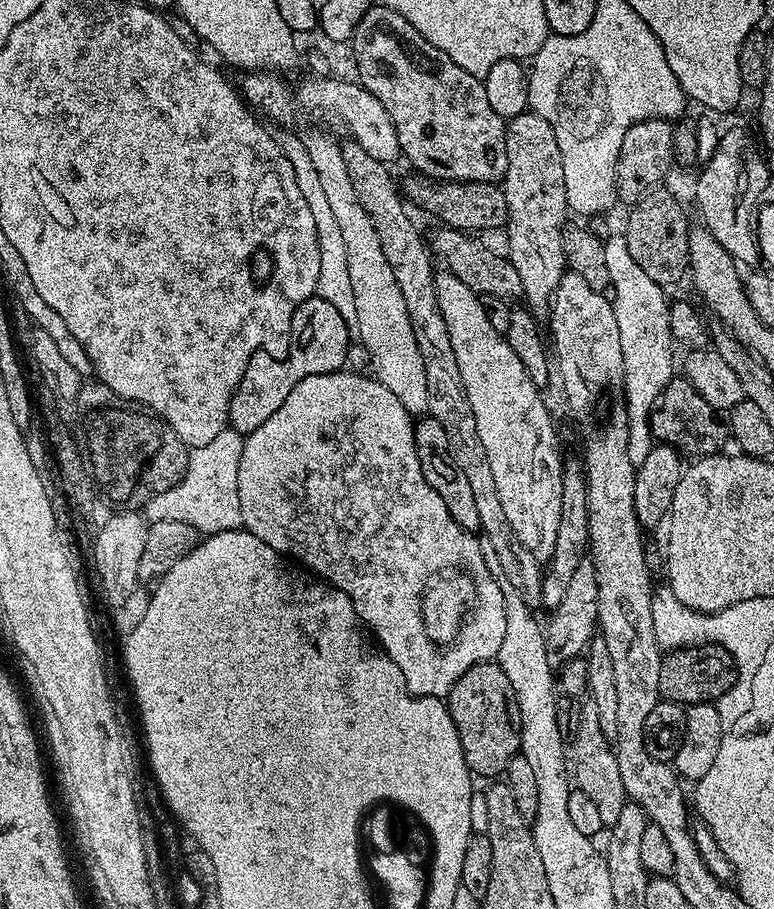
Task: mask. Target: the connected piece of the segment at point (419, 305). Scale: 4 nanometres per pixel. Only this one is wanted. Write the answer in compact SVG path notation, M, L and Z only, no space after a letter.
M348 142L345 143L342 147L342 158L346 158L346 170L350 174L350 182L354 182L354 191L357 192L358 198L356 199L355 203L360 204L362 206L362 210L366 210L366 214L368 215L368 221L374 226L374 230L376 231L376 237L378 238L378 242L382 246L382 254L386 258L386 262L390 266L390 270L394 274L394 282L398 286L398 290L402 290L402 299L406 302L406 314L410 314L410 326L414 330L414 338L418 342L418 350L422 354L422 362L426 366L426 390L428 391L428 412L431 414L434 419L438 422L442 422L442 430L446 430L446 438L448 439L448 446L450 449L450 455L452 461L456 463L457 468L462 470L462 474L466 474L466 479L470 482L470 486L472 487L472 491L474 491L474 503L478 505L478 522L480 523L479 531L481 533L484 532L483 539L486 541L488 539L487 547L490 549L492 547L491 555L494 557L496 555L496 560L500 563L500 568L498 567L499 575L502 577L504 584L509 584L510 586L514 586L514 590L518 590L518 594L522 597L522 602L526 602L526 606L530 609L536 610L541 607L542 601L540 599L540 595L542 594L542 582L544 581L544 577L542 575L542 564L541 561L537 560L536 557L530 554L530 550L526 550L523 548L522 545L518 542L518 538L512 532L512 527L510 526L510 522L506 522L506 514L502 510L502 501L498 498L498 489L494 486L494 474L490 474L490 462L486 458L486 450L482 446L482 442L478 438L478 430L476 429L476 423L474 422L474 414L472 413L472 407L470 406L470 402L466 398L466 390L462 386L462 378L458 374L458 362L454 358L454 350L450 346L450 334L446 330L446 318L442 316L442 310L438 308L438 294L434 290L434 282L432 281L432 277L434 275L434 267L432 268L432 264L434 265L433 257L430 255L430 248L429 245L426 243L425 237L424 240L420 237L420 232L416 229L416 224L414 221L408 217L409 209L406 207L406 200L405 197L402 195L401 189L398 187L397 181L396 184L392 181L392 176L388 173L389 165L385 163L385 161L380 160L376 156L372 156L366 150L362 150L362 146L355 142Z

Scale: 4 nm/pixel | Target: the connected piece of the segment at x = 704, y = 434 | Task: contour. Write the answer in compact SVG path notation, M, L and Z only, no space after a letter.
M673 378L653 411L652 435L661 445L674 448L685 457L699 458L717 455L723 449L720 447L724 444L724 436L726 440L726 428L716 409L698 394L698 390L694 390L689 380Z

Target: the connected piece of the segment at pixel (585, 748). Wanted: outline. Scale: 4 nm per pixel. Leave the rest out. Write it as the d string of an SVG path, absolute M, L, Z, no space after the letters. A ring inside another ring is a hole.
M585 702L580 708L580 717L576 720L576 733L570 736L570 760L574 765L574 784L584 791L584 796L592 800L596 807L596 816L611 826L618 822L618 814L622 814L622 806L626 803L622 774L618 770L618 758L613 745L602 734L602 722L598 722L598 706Z

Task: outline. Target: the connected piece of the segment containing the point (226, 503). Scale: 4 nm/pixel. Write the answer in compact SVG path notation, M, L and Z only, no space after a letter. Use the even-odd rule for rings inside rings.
M225 426L214 442L206 442L204 448L195 449L194 463L180 482L151 501L151 515L157 520L186 522L201 534L233 531L240 524L238 462L243 449L244 436L231 426Z

